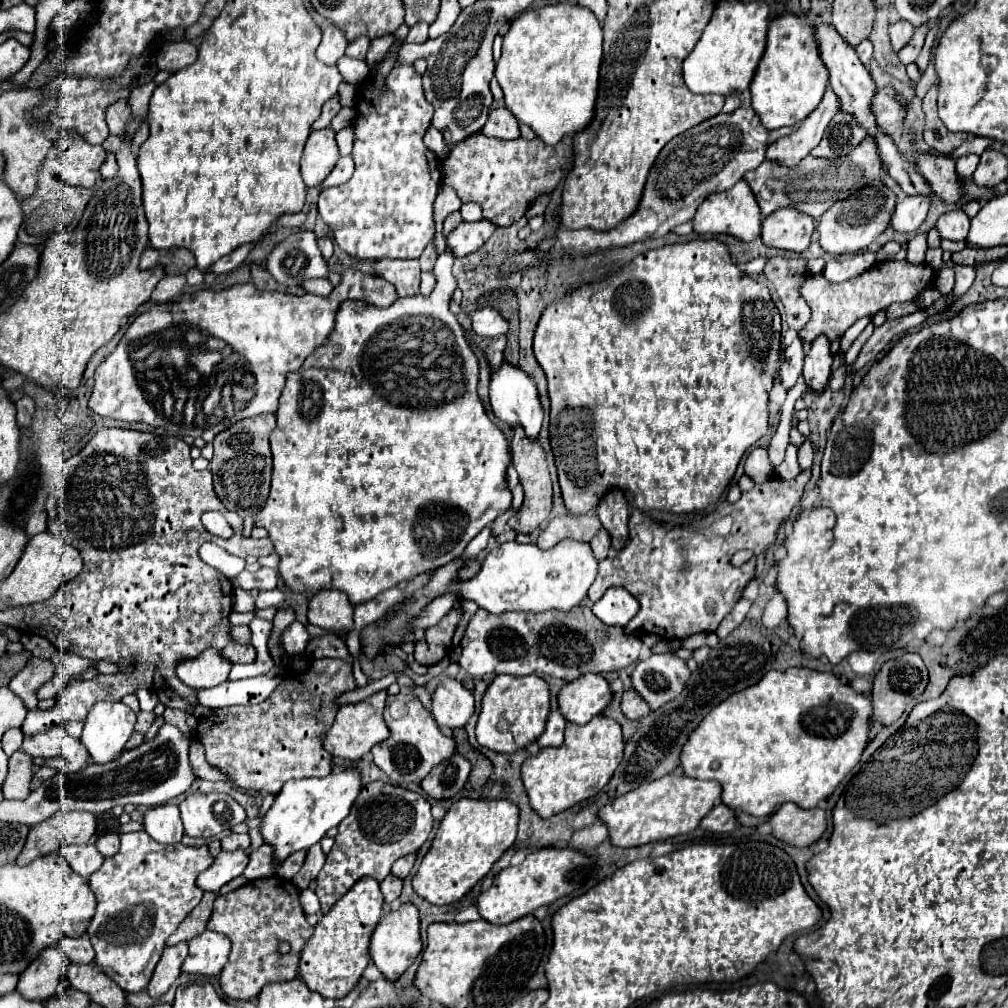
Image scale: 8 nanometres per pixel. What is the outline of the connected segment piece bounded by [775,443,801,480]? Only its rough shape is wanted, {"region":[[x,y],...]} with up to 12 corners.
{"region":[[790,443],[775,476],[791,480],[801,469],[797,447]]}

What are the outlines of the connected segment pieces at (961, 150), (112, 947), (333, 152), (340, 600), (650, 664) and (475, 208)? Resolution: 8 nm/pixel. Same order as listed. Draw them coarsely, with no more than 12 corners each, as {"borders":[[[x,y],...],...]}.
{"borders":[[[973,137],[959,145],[949,157],[967,153],[981,155],[993,145],[993,139]],[[145,831],[89,877],[95,963],[147,989],[201,901],[207,845]],[[313,131],[307,139],[301,175],[317,187],[339,159],[335,131]],[[317,591],[309,623],[353,629],[353,605],[343,591]],[[675,655],[637,663],[633,689],[655,711],[683,691],[691,671]],[[473,203],[461,207],[463,221],[479,221],[481,207]]]}

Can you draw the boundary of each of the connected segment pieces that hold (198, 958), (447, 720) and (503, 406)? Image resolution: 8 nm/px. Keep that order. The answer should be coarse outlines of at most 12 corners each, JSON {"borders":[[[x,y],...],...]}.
{"borders":[[[205,929],[189,941],[183,973],[219,975],[231,941]],[[445,677],[433,693],[439,727],[463,727],[475,711],[473,693]],[[503,361],[489,375],[497,419],[539,435],[537,383]]]}

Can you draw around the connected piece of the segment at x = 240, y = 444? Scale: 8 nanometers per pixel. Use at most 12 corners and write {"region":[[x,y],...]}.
{"region":[[275,415],[213,439],[215,493],[241,517],[269,497]]}

